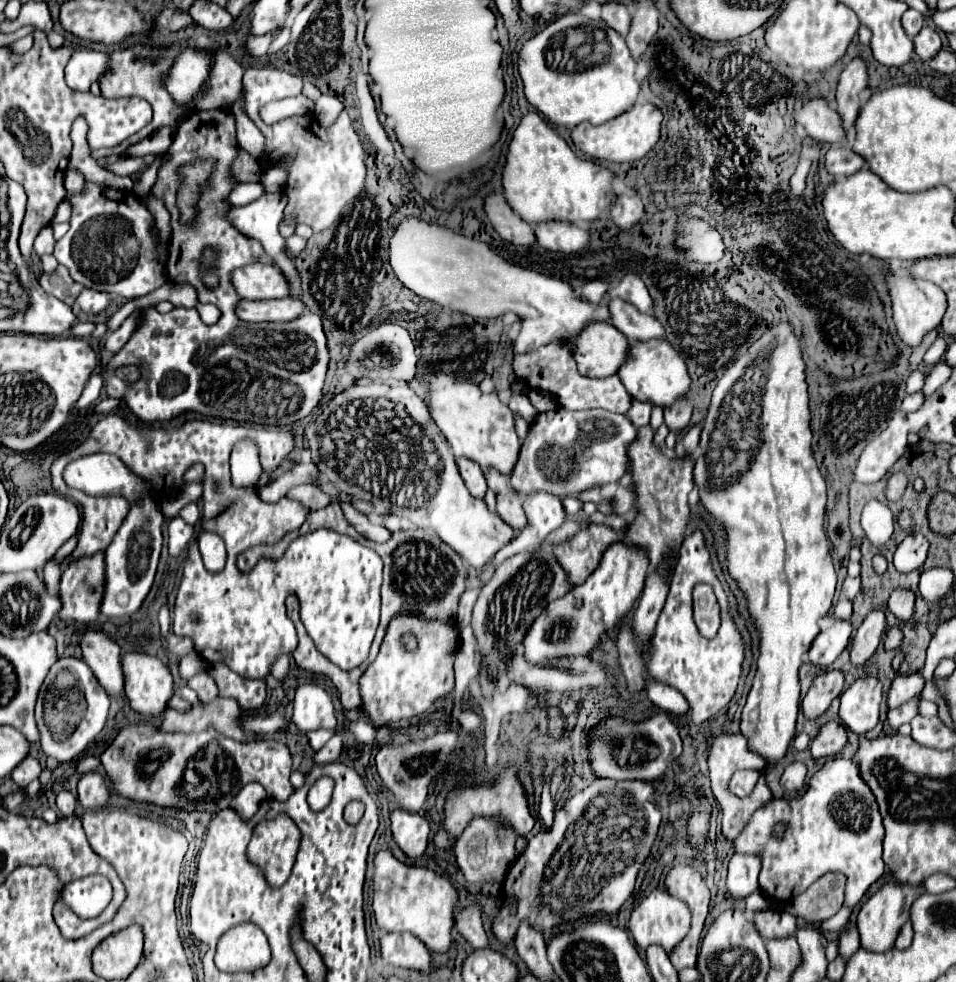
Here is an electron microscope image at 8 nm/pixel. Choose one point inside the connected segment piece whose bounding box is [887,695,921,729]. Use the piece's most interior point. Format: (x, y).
(904, 714)

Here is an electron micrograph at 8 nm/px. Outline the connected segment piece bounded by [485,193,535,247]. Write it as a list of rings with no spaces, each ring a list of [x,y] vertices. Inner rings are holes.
[[[503,193],[489,195],[485,199],[485,213],[495,227],[495,231],[511,245],[531,247],[535,245],[535,233],[529,223],[525,223],[505,201]]]

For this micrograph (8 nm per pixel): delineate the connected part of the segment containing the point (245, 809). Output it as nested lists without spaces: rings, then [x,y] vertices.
[[[249,783],[233,799],[231,809],[235,809],[243,819],[251,819],[257,813],[263,799],[265,799],[265,789],[259,783]]]

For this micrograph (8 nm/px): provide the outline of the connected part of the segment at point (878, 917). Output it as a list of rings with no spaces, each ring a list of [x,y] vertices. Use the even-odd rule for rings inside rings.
[[[885,883],[877,893],[873,893],[861,907],[857,915],[857,927],[861,933],[861,947],[867,951],[889,951],[893,947],[895,937],[899,935],[901,927],[909,921],[909,911],[913,901],[925,893],[923,885],[911,885],[911,883]]]

